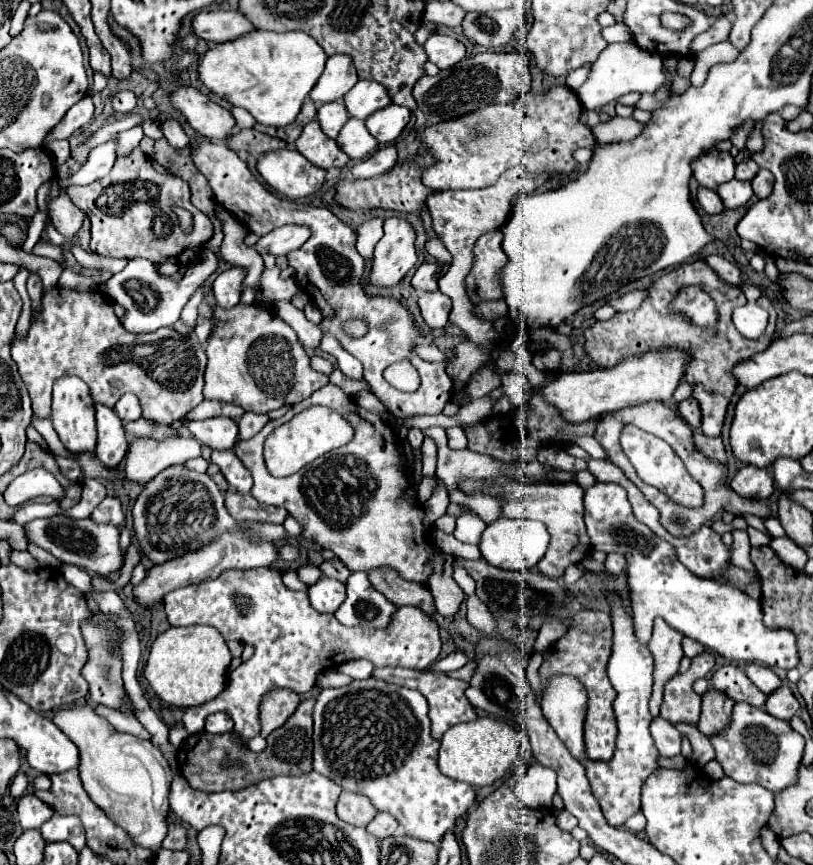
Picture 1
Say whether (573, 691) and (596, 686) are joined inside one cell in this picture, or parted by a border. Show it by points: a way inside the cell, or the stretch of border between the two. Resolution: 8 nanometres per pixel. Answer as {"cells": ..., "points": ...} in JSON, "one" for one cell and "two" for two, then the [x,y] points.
{"cells":"two","points":[[544,686],[554,676],[570,675],[577,678],[586,689],[588,697],[584,720],[586,759]]}

